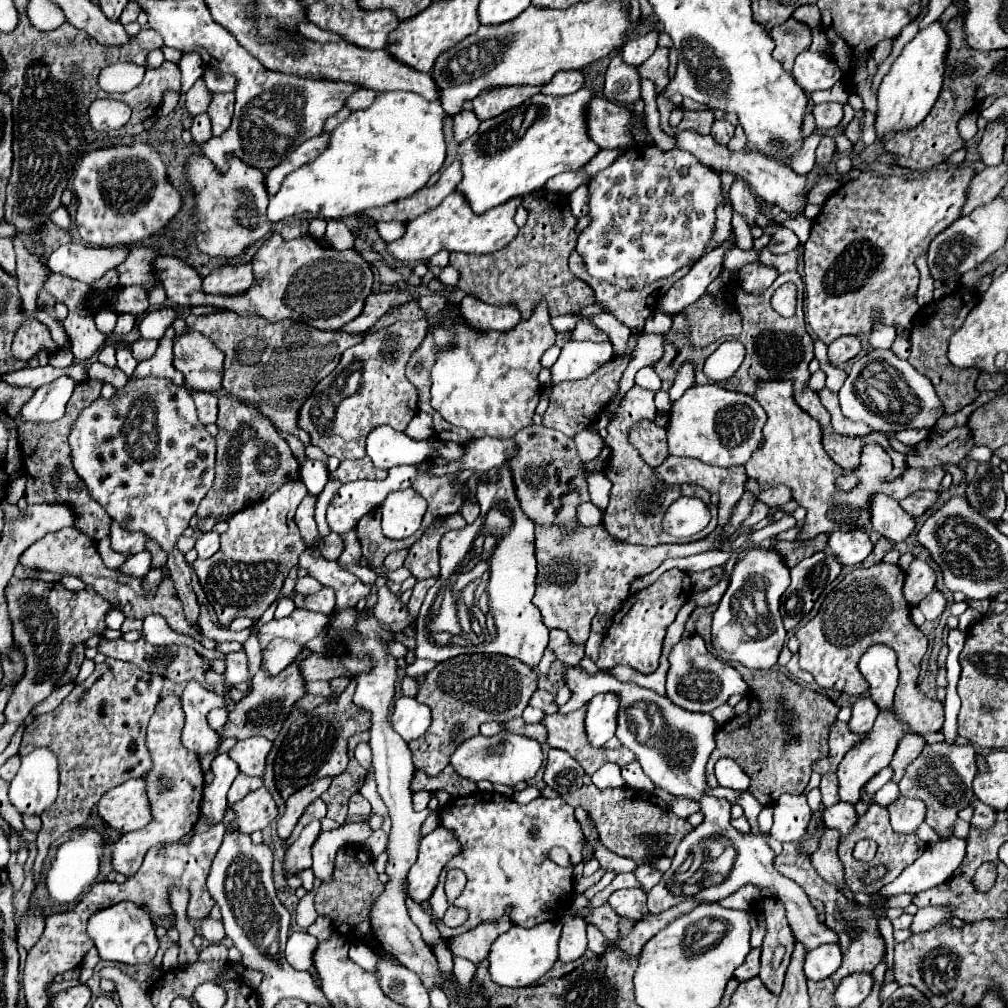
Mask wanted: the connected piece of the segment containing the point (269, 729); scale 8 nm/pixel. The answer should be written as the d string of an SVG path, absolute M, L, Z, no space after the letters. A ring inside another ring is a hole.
M304 649L284 671L280 671L278 675L268 675L264 667L260 667L260 671L252 677L252 691L242 697L234 711L228 715L228 723L224 727L224 735L226 737L236 737L236 739L246 739L246 737L254 737L254 735L262 735L270 741L274 741L282 729L282 723L286 721L286 717L290 715L292 707L296 701L300 701L306 695L306 681L300 675L300 659L304 659L306 655L310 655L312 651Z

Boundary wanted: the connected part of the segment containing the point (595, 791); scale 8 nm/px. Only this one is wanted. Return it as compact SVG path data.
M594 783L580 787L570 795L558 795L550 787L542 791L544 797L562 797L568 805L578 805L590 813L600 833L602 843L620 857L630 857L636 865L652 863L660 857L674 857L680 839L684 839L692 825L686 819L676 817L666 805L662 805L654 795L640 793L630 787L620 789L598 789Z

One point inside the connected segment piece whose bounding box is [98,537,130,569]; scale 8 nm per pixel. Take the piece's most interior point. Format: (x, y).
(111, 559)

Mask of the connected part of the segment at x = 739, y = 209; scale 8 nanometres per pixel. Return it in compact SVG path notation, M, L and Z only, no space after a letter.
M736 179L734 185L732 185L732 189L730 189L730 201L732 201L732 209L736 213L740 213L748 221L752 237L760 237L764 233L764 229L756 225L756 217L762 213L762 205L752 195L748 183Z

